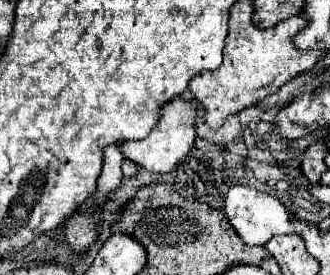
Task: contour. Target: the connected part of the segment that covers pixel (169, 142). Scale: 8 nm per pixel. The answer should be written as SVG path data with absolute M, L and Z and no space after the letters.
M173 99L167 105L163 105L161 117L159 117L155 129L145 139L123 141L123 143L119 143L119 151L123 153L123 157L131 159L139 167L145 167L147 171L169 173L175 167L175 163L191 151L195 137L197 137L197 133L195 133L195 109L193 109L193 105L189 101L183 101L183 99Z

